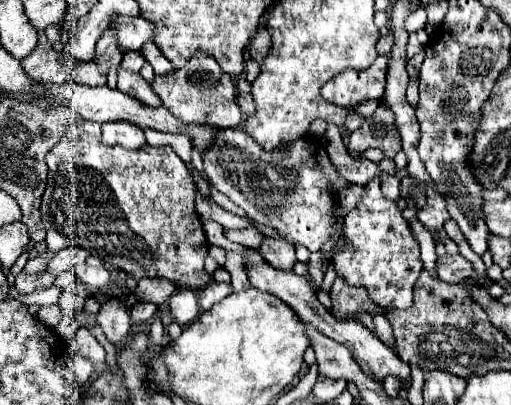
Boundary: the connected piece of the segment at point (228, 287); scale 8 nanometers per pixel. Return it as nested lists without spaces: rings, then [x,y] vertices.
[[[210,280],[210,284],[206,288],[200,290],[200,296],[198,296],[198,304],[202,306],[202,310],[208,310],[212,308],[212,304],[220,302],[224,296],[228,296],[232,292],[232,282],[216,282],[216,280]]]

